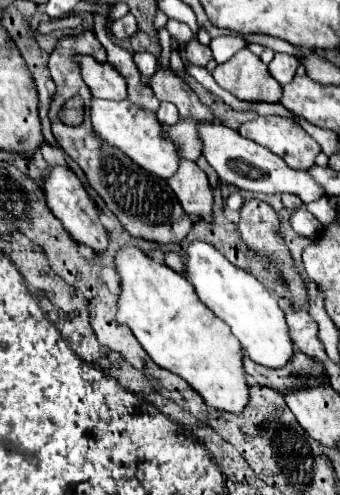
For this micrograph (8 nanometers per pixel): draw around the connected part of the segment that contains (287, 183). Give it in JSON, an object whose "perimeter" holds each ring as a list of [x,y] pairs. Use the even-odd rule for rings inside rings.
{"perimeter":[[[198,122],[198,132],[204,142],[204,158],[210,162],[210,166],[218,172],[220,180],[226,184],[234,184],[240,190],[250,192],[264,192],[264,194],[296,194],[304,204],[310,204],[318,198],[324,198],[324,188],[308,176],[306,170],[294,170],[290,168],[280,156],[272,154],[264,146],[242,138],[236,130],[224,126],[224,124],[208,124]]]}

